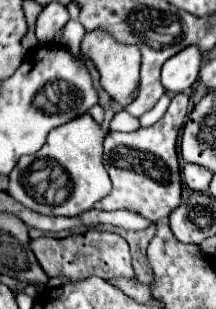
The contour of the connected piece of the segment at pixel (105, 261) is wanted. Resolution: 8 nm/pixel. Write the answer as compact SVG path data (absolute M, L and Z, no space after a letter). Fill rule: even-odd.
M89 229L83 235L69 235L65 239L53 239L53 237L39 237L31 241L31 251L35 253L39 265L49 277L65 275L71 281L81 281L91 275L97 275L101 279L111 277L135 277L135 271L131 267L131 253L125 239L121 239L117 233L97 231Z

